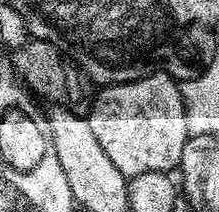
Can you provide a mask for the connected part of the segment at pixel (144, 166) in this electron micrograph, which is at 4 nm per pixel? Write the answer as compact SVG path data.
M152 72L146 78L119 82L99 91L88 115L92 133L127 179L144 172L174 172L181 167L184 144L191 135L182 91L175 79L165 72Z

